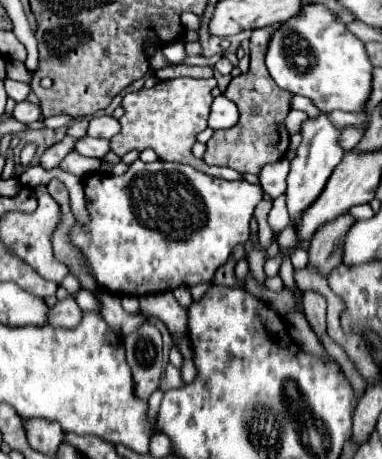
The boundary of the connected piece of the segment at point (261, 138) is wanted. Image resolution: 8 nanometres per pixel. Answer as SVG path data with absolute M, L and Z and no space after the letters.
M268 25L262 29L252 31L250 37L250 71L246 75L238 75L230 81L228 89L224 95L234 101L240 109L240 121L232 129L224 131L214 131L212 139L206 143L206 153L204 161L208 165L222 165L222 167L232 167L238 173L254 173L258 175L260 167L272 161L280 161L288 149L288 131L284 127L284 117L290 111L290 97L292 93L276 87L274 79L270 77L264 57L268 51L268 43L276 31L276 25Z

